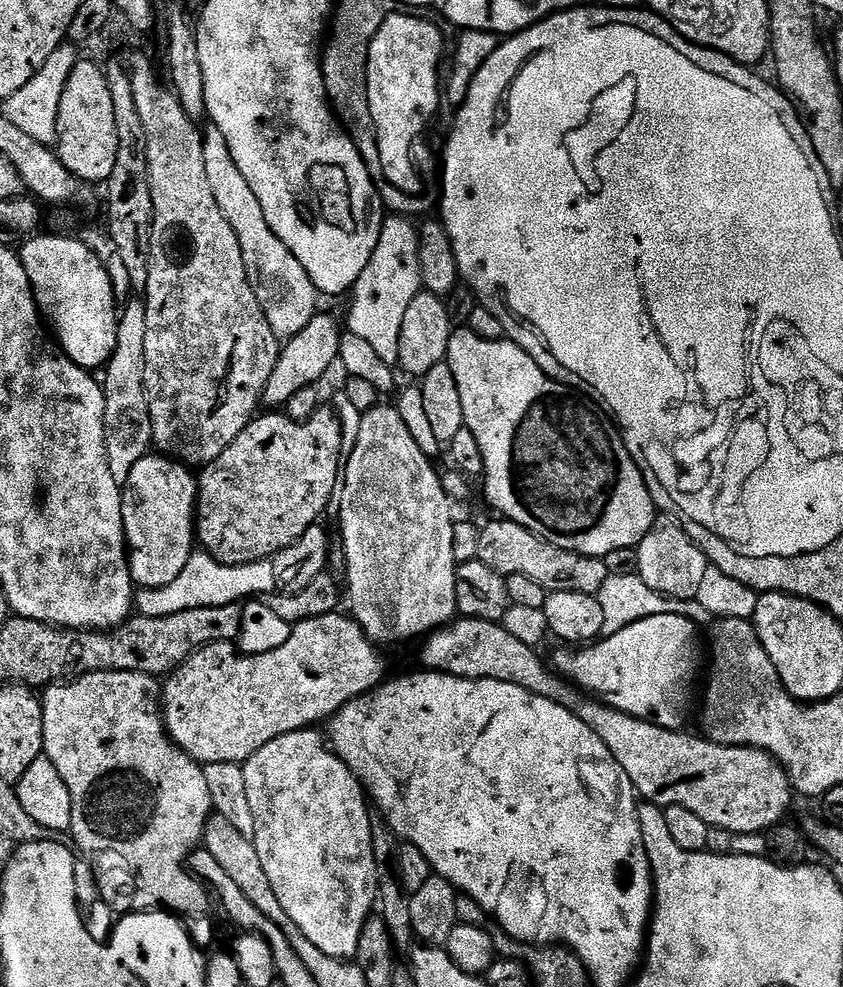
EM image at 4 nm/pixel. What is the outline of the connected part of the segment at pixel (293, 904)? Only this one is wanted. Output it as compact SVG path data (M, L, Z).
M316 730L291 732L266 742L262 750L258 750L250 759L243 761L246 798L250 801L250 814L254 814L254 843L258 850L258 858L262 858L262 870L266 870L266 878L270 878L270 886L274 886L274 894L278 894L282 902L282 910L290 914L294 926L298 926L298 930L302 930L302 934L306 934L306 938L310 938L310 942L314 942L314 946L318 946L322 954L330 954L339 960L352 960L358 950L358 938L362 938L362 926L368 917L373 915L374 905L378 900L374 838L372 837L374 817L368 813L370 804L366 799L364 785L346 766L346 762L340 760L340 757L332 751L321 733L320 736Z

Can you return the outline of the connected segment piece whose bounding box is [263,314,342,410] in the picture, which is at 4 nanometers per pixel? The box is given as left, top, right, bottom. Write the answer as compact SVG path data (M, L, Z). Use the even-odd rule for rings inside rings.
M317 314L312 321L294 337L291 337L281 347L280 357L274 366L274 374L270 374L270 382L266 382L263 403L269 404L269 409L276 410L279 406L286 406L298 390L306 390L319 385L320 379L327 374L340 358L340 337L342 335L342 324L332 316Z

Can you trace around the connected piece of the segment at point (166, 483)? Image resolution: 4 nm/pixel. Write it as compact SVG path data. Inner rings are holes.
M149 454L134 464L129 478L122 485L122 518L124 519L124 539L128 550L128 566L132 570L132 579L140 588L161 588L186 566L194 551L194 517L196 515L196 494L198 480L191 476L189 469L179 460L163 454Z

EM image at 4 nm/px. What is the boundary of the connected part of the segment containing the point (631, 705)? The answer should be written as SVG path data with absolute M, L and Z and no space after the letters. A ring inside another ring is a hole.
M678 613L642 618L613 636L597 639L591 646L558 653L555 671L611 708L650 718L663 728L683 729L688 716L684 696L691 694L696 675L702 672L696 624L687 618Z

